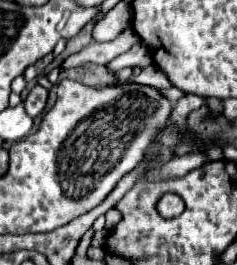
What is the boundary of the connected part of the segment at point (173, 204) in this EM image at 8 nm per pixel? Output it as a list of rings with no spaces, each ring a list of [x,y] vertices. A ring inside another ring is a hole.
[[[166,194],[160,198],[158,202],[158,212],[162,216],[170,216],[170,214],[182,214],[184,212],[184,202],[178,194]]]

